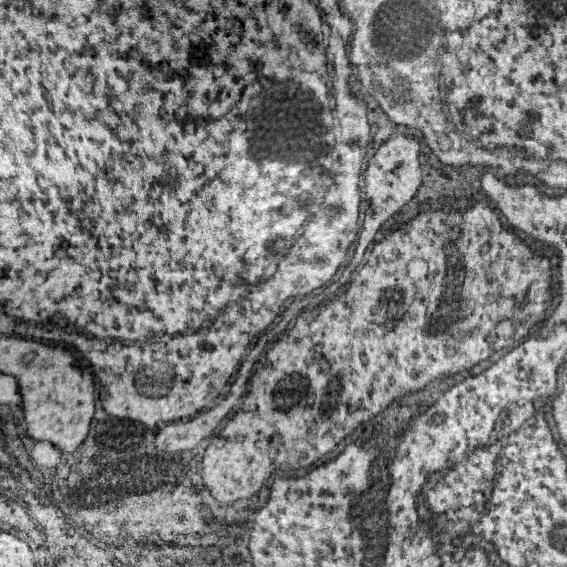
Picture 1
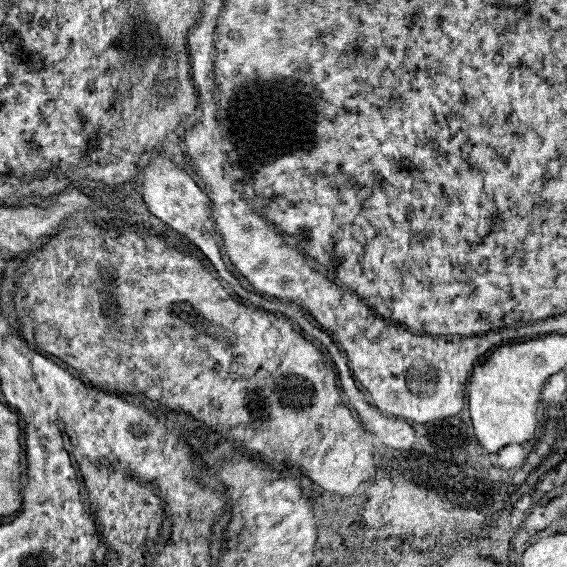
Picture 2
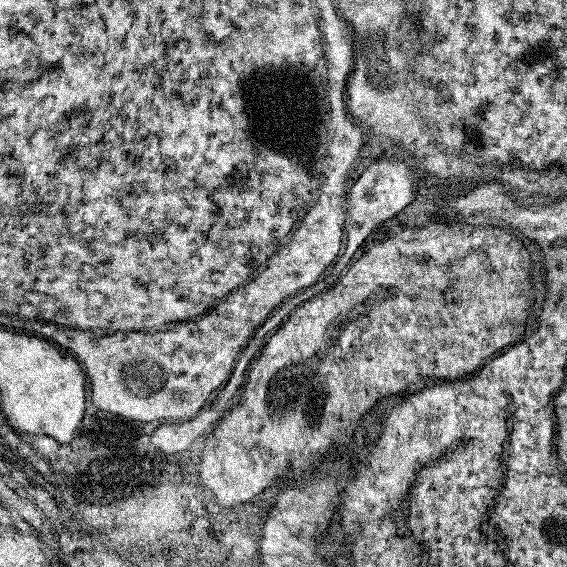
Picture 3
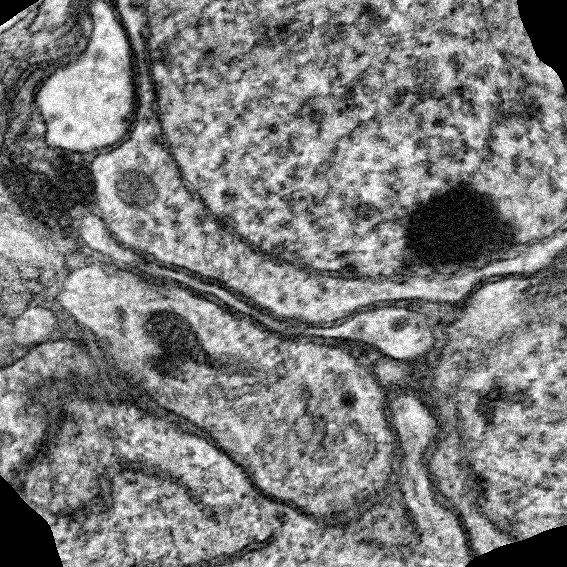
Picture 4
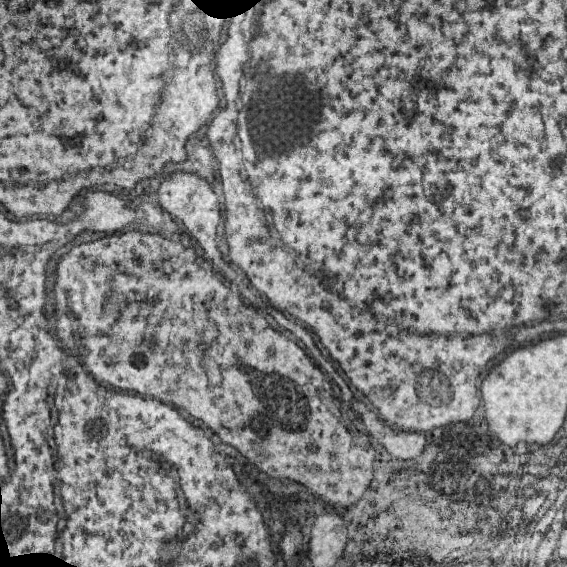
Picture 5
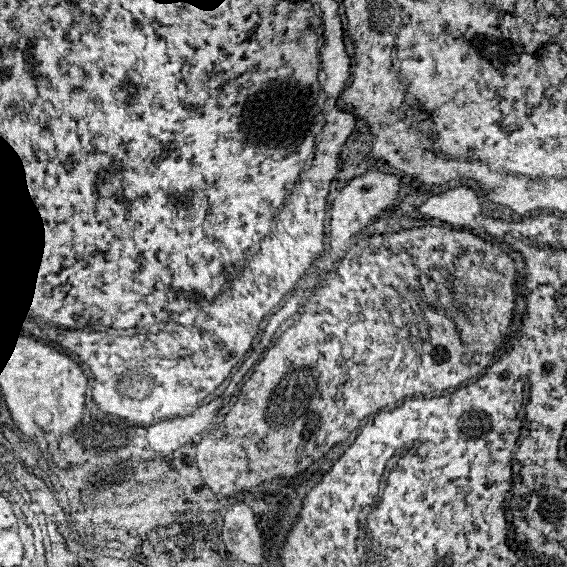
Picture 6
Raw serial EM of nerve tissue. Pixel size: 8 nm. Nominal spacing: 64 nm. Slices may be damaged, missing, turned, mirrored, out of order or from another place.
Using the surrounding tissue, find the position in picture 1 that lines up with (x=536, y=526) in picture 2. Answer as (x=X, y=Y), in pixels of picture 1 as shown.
(x=18, y=522)

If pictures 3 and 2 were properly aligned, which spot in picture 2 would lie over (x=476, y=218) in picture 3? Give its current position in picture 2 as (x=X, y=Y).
(x=90, y=229)

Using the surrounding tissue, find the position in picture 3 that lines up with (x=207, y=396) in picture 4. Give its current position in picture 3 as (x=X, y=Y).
(x=348, y=378)

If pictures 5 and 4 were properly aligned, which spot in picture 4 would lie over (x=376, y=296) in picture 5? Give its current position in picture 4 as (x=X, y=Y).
(x=234, y=206)

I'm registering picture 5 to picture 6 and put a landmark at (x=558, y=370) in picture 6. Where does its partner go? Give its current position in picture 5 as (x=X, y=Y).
(x=18, y=368)

